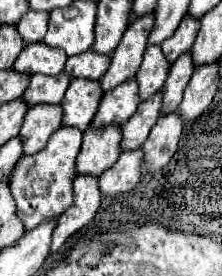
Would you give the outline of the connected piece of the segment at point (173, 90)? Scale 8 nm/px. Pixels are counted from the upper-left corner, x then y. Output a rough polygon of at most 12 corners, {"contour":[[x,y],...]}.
{"contour":[[187,54],[171,64],[163,84],[161,116],[179,108],[193,74]]}

